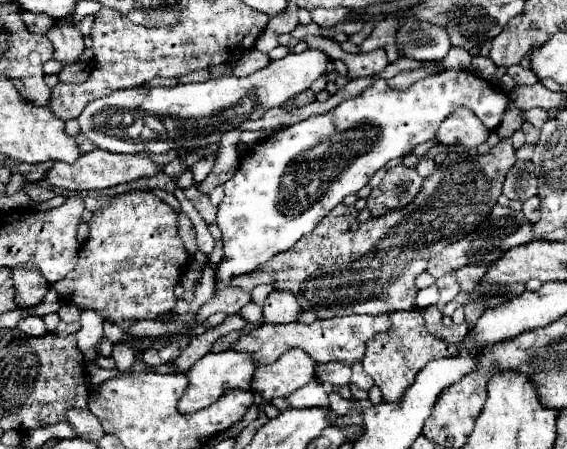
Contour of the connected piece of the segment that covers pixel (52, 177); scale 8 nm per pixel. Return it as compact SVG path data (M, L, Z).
M91 151L81 155L77 163L55 163L53 169L47 173L47 183L55 187L63 187L67 191L89 191L89 189L105 189L119 183L129 183L141 177L153 177L157 175L167 163L171 163L175 157L179 157L179 151L169 151L161 155L153 153L141 153L141 155L123 155L123 153L109 153L109 151Z

